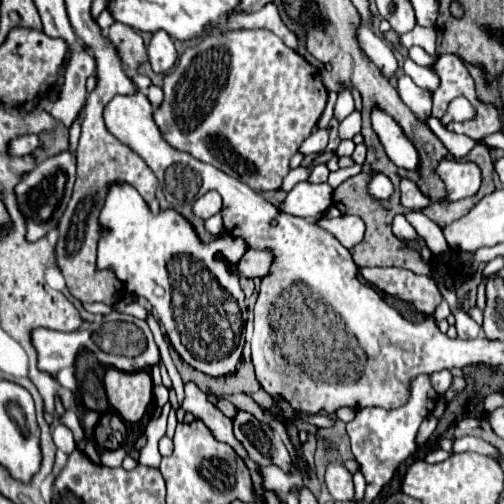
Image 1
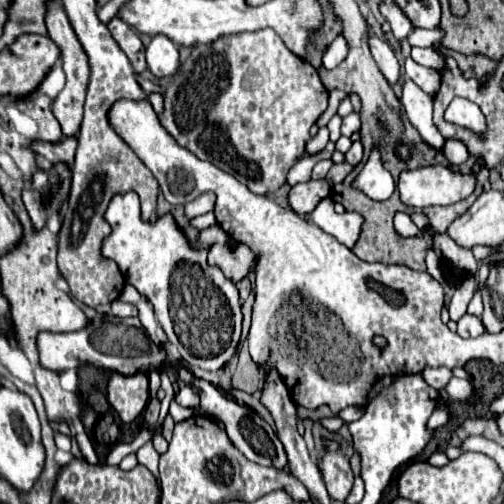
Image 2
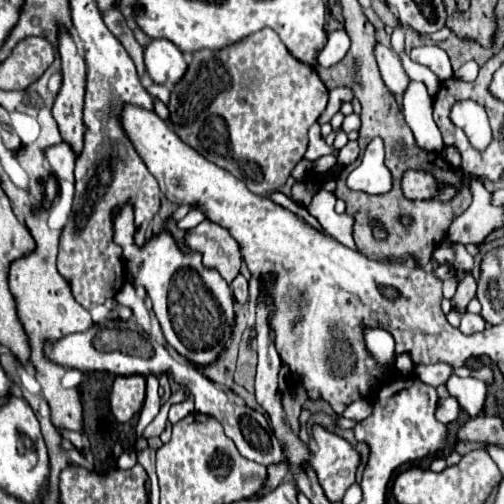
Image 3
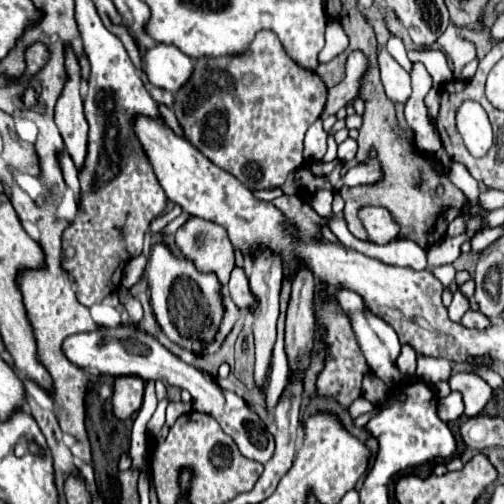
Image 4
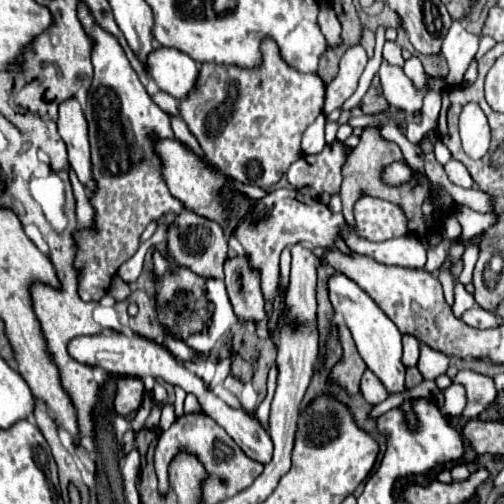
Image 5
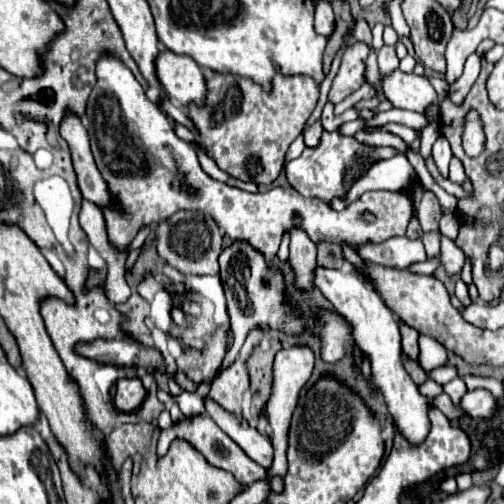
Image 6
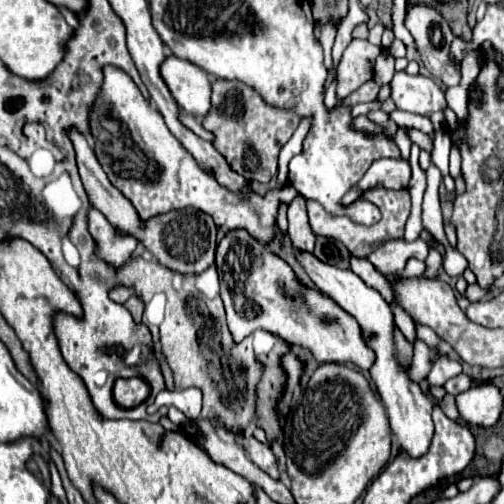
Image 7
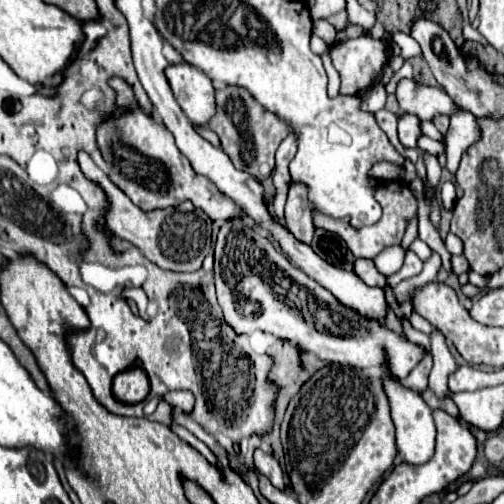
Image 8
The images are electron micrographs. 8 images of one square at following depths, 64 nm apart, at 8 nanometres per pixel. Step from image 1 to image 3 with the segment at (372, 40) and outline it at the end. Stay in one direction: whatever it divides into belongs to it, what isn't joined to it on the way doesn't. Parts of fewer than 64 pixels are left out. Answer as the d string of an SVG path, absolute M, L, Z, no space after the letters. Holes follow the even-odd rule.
M382 44L376 46L376 60L378 60L378 66L380 66L380 74L382 74L382 80L386 84L386 88L390 90L392 96L398 96L398 94L404 94L406 88L408 88L408 74L404 72L400 60L394 56L394 52Z

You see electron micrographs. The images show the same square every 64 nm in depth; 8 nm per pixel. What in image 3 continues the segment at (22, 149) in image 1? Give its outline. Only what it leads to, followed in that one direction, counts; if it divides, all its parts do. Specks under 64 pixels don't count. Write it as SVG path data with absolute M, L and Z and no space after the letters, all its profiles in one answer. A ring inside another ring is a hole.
M66 142L48 148L46 156L48 156L52 168L58 170L58 180L74 182L74 160L76 160L76 156Z

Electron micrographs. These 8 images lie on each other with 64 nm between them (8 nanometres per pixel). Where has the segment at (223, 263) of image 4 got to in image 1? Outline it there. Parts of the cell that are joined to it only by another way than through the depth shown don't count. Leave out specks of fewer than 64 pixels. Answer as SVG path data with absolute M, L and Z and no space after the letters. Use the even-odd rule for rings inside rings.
M248 248L248 252L244 252L244 260L240 260L240 264L236 264L236 272L240 272L240 276L246 278L262 278L268 274L268 266L272 262L272 254L268 250L252 250Z

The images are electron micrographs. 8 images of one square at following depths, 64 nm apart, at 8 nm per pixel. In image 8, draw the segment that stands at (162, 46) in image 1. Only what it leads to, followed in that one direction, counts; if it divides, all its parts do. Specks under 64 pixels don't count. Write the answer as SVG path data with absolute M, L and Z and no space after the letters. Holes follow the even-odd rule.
M172 64L166 68L166 78L172 86L176 102L192 124L206 126L216 114L212 80L194 66Z

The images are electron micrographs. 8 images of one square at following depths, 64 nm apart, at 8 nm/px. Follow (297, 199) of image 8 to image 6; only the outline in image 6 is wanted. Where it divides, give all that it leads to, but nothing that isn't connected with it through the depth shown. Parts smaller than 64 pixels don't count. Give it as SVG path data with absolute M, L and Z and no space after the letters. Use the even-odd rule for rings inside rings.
M300 226L290 230L290 262L296 272L296 286L310 288L314 284L316 244L312 244L308 234Z

